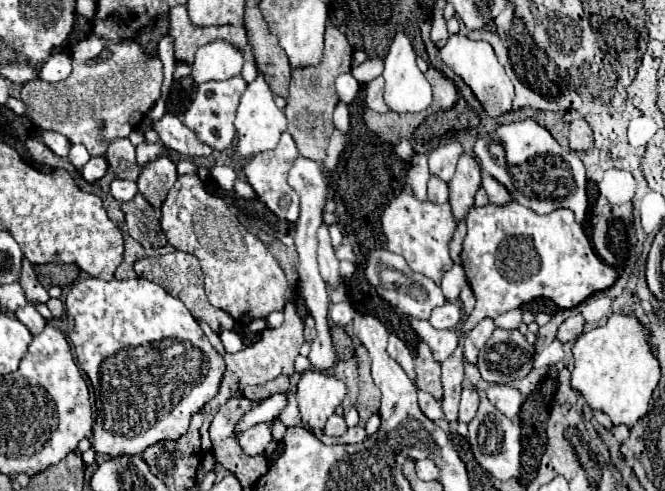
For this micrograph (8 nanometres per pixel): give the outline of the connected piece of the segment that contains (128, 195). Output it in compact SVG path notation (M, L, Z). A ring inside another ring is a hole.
M112 180L112 188L110 188L112 196L118 200L118 202L126 202L126 200L132 200L136 196L136 182L130 182L130 180Z

